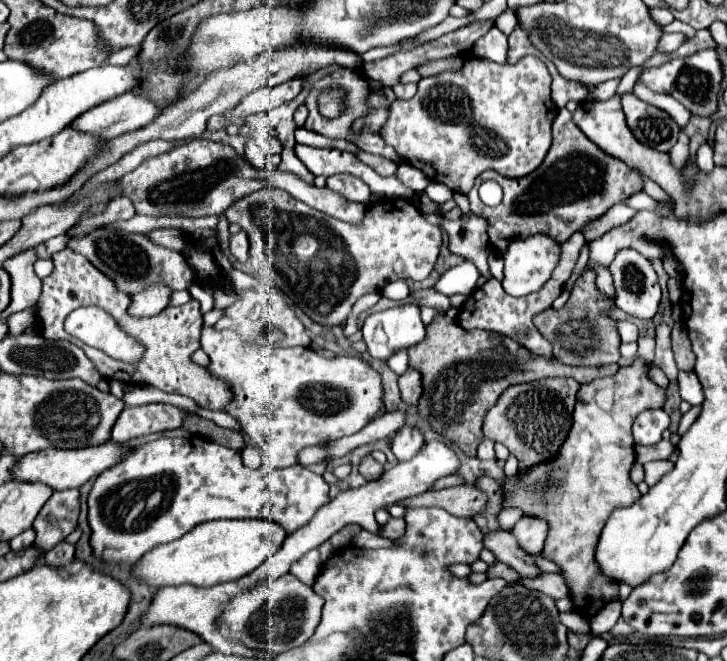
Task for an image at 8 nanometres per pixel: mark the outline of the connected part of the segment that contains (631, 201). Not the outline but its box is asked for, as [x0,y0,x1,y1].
[626,192,664,216]

